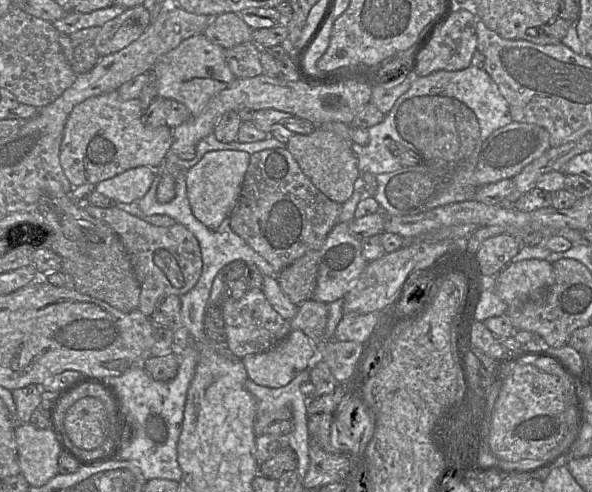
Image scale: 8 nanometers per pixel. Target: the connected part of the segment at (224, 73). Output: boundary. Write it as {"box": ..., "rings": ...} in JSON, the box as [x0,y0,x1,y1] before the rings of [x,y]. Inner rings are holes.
{"box":[151,34,236,117],"rings":[[[204,34],[194,35],[183,40],[176,48],[162,55],[151,71],[156,78],[158,97],[182,103],[192,117],[201,114],[209,101],[236,79],[227,64],[225,49],[212,43]]]}

